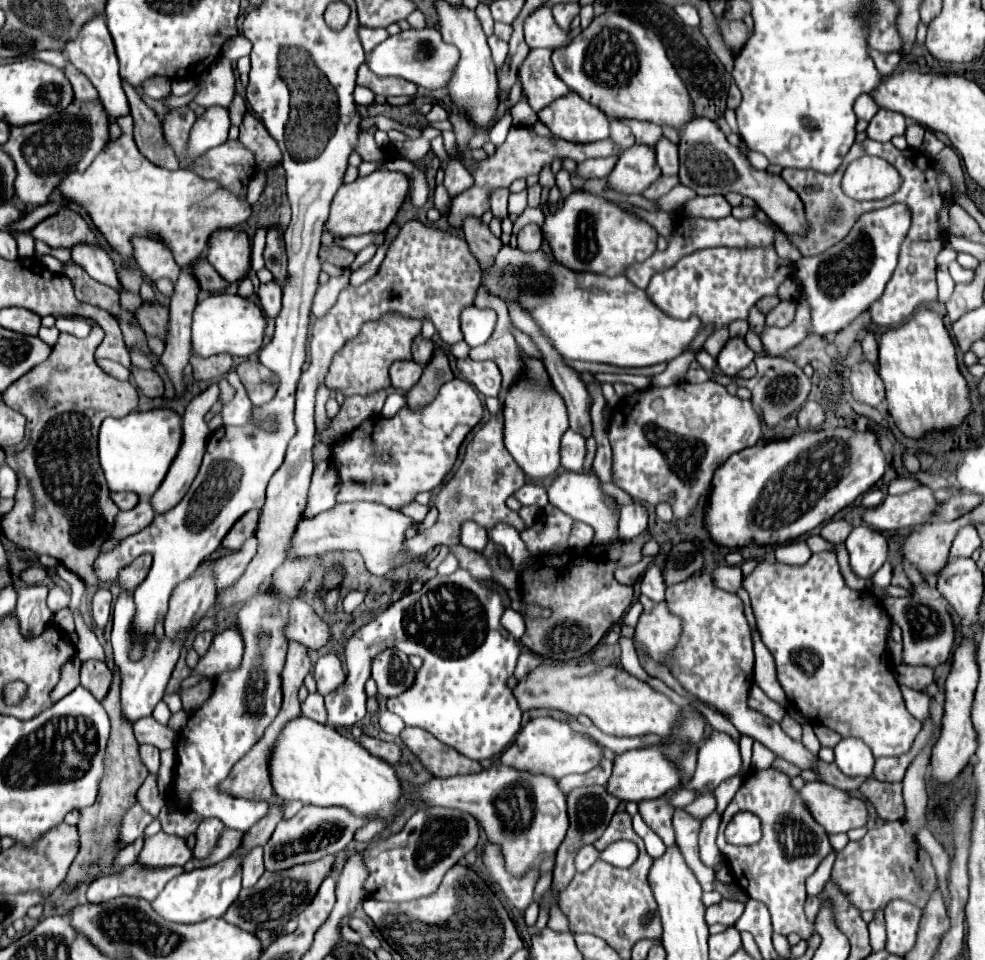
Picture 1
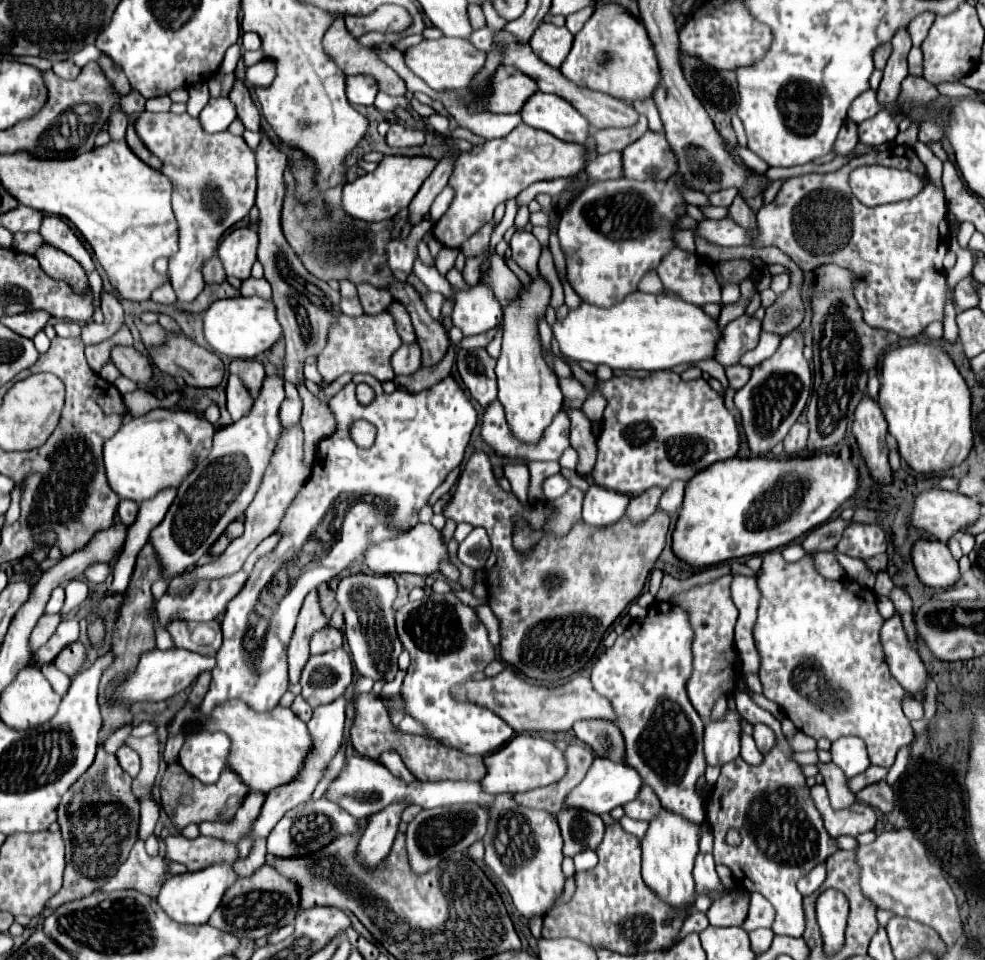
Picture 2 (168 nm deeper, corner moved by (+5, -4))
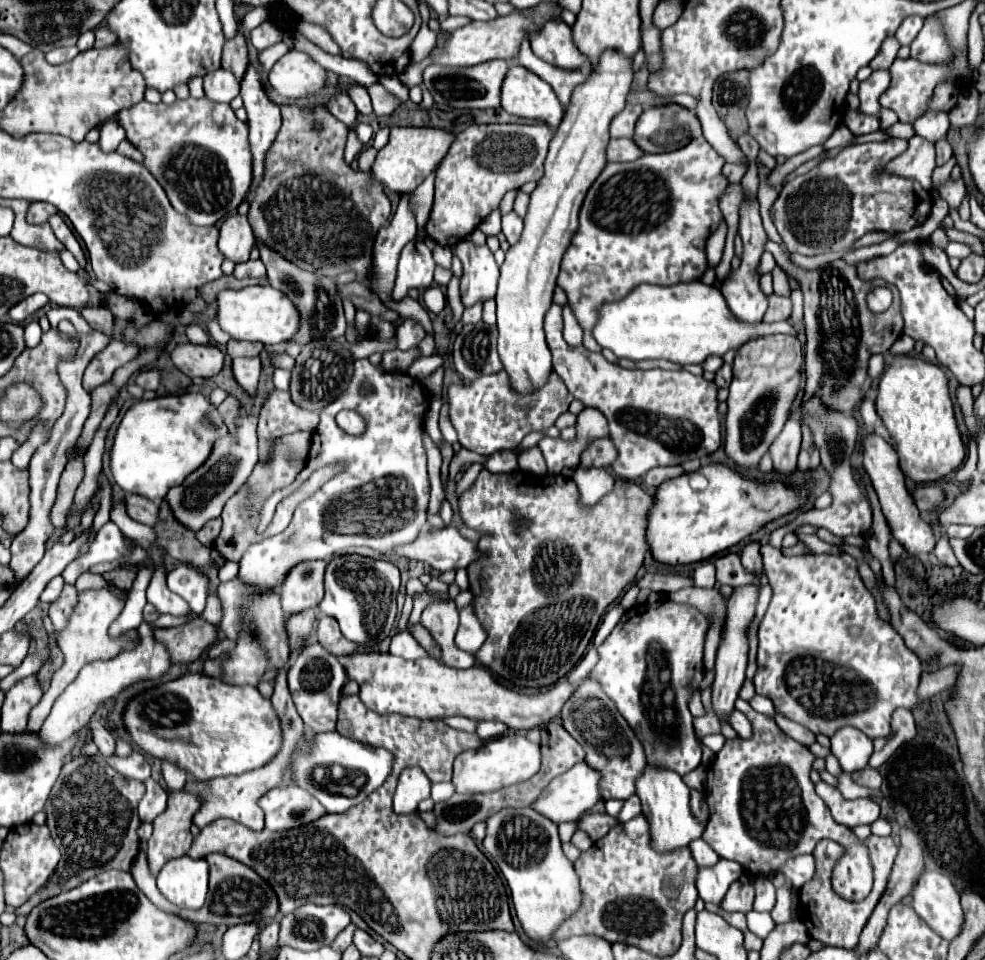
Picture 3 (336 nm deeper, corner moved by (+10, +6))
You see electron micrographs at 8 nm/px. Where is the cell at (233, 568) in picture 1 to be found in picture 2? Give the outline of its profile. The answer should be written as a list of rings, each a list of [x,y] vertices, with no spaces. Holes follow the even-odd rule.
[[[417,524],[409,534],[403,534],[395,540],[385,540],[381,544],[373,544],[365,556],[363,562],[375,572],[375,574],[441,574],[441,562],[449,562],[449,550],[443,542],[441,530],[437,530],[433,524]]]

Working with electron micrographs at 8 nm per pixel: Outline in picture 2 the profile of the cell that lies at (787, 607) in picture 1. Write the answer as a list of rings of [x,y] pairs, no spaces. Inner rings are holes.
[[[775,550],[775,552],[769,552],[763,556],[763,574],[759,574],[757,578],[757,584],[759,584],[759,590],[761,590],[761,606],[759,606],[759,618],[757,618],[757,624],[755,624],[755,630],[753,630],[753,636],[755,636],[755,644],[757,644],[757,650],[761,654],[761,672],[759,672],[759,680],[763,684],[763,696],[775,704],[779,704],[785,712],[785,716],[789,720],[793,720],[793,724],[805,732],[807,736],[819,740],[819,738],[827,738],[831,742],[835,742],[837,738],[841,736],[859,736],[865,740],[867,744],[867,750],[869,750],[869,760],[871,764],[877,764],[877,766],[893,766],[895,762],[895,754],[901,746],[909,744],[913,740],[913,728],[909,724],[909,720],[905,718],[903,710],[901,710],[901,702],[903,698],[907,696],[913,696],[915,700],[919,702],[925,702],[925,694],[923,696],[915,696],[915,694],[909,694],[901,684],[897,684],[897,680],[893,678],[893,674],[889,672],[887,668],[887,662],[885,662],[885,656],[883,656],[883,646],[881,646],[881,638],[879,638],[879,630],[881,630],[881,624],[883,624],[883,616],[879,614],[877,610],[877,596],[873,590],[869,588],[863,588],[857,584],[857,590],[855,586],[853,588],[847,588],[843,582],[839,580],[827,580],[823,578],[815,566],[813,566],[813,560],[809,556],[801,558],[799,562],[793,562],[793,564],[787,564],[783,560],[783,556]],[[815,682],[823,682],[827,684],[829,692],[827,694],[821,694],[821,686],[819,686],[819,694],[809,694],[809,692],[815,692]]]

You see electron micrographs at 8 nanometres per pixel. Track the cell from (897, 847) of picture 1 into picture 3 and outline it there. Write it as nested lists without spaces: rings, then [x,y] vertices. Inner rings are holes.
[[[924,870],[918,876],[910,896],[914,912],[944,940],[952,940],[960,932],[962,908],[958,890],[950,878],[934,870]]]

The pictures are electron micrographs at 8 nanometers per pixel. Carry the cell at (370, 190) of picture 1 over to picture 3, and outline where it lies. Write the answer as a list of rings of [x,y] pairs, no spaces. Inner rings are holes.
[[[392,128],[388,144],[382,150],[378,150],[378,156],[372,164],[374,182],[386,186],[390,192],[412,192],[440,164],[452,140],[454,136],[450,132],[436,128]]]

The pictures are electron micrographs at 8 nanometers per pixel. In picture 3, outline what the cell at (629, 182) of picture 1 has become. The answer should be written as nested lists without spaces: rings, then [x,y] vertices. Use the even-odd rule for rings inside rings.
[[[660,106],[642,112],[632,138],[642,152],[656,154],[684,148],[696,130],[700,136],[698,120],[686,108]]]

